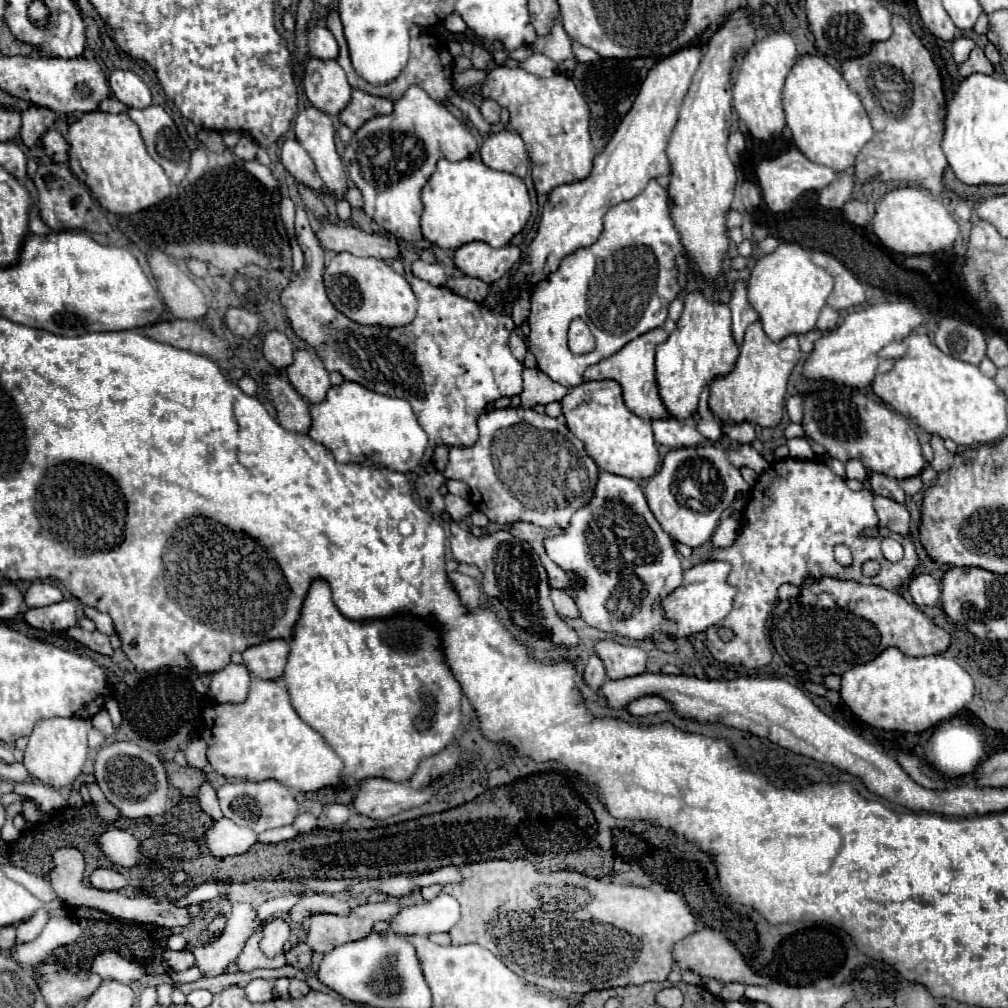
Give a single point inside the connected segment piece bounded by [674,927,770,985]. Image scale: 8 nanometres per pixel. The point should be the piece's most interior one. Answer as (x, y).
(709, 953)

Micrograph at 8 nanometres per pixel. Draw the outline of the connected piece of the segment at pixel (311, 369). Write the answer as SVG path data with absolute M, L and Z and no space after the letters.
M302 349L294 353L294 363L286 369L290 385L312 405L326 399L330 385L328 371L314 349Z

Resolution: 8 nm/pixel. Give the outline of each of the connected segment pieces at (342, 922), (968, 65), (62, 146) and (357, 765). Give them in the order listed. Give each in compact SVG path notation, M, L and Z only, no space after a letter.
M376 903L352 907L350 913L346 915L334 913L310 915L310 933L306 943L312 951L328 953L336 945L366 937L376 921L390 919L398 909L400 909L398 903Z
M974 47L970 57L960 65L960 75L972 75L972 73L986 73L986 75L994 75L994 65L986 59L984 51L980 47Z
M48 131L42 137L42 145L44 145L46 155L52 157L52 161L56 161L56 163L68 161L68 143L60 131Z
M326 581L312 583L302 615L290 639L290 655L284 671L284 685L298 717L318 731L344 763L344 775L354 781L384 777L390 781L408 781L418 763L438 751L444 751L460 729L462 689L444 663L438 631L412 615L394 615L358 623L346 619L334 605Z

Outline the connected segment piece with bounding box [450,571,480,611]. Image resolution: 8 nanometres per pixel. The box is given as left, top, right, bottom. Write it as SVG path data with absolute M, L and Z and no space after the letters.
M458 571L450 573L450 579L452 579L452 583L454 583L454 587L456 587L458 595L460 595L460 599L464 601L464 605L470 611L474 611L478 607L478 597L480 597L480 585L478 585L478 581L474 577L462 575Z

